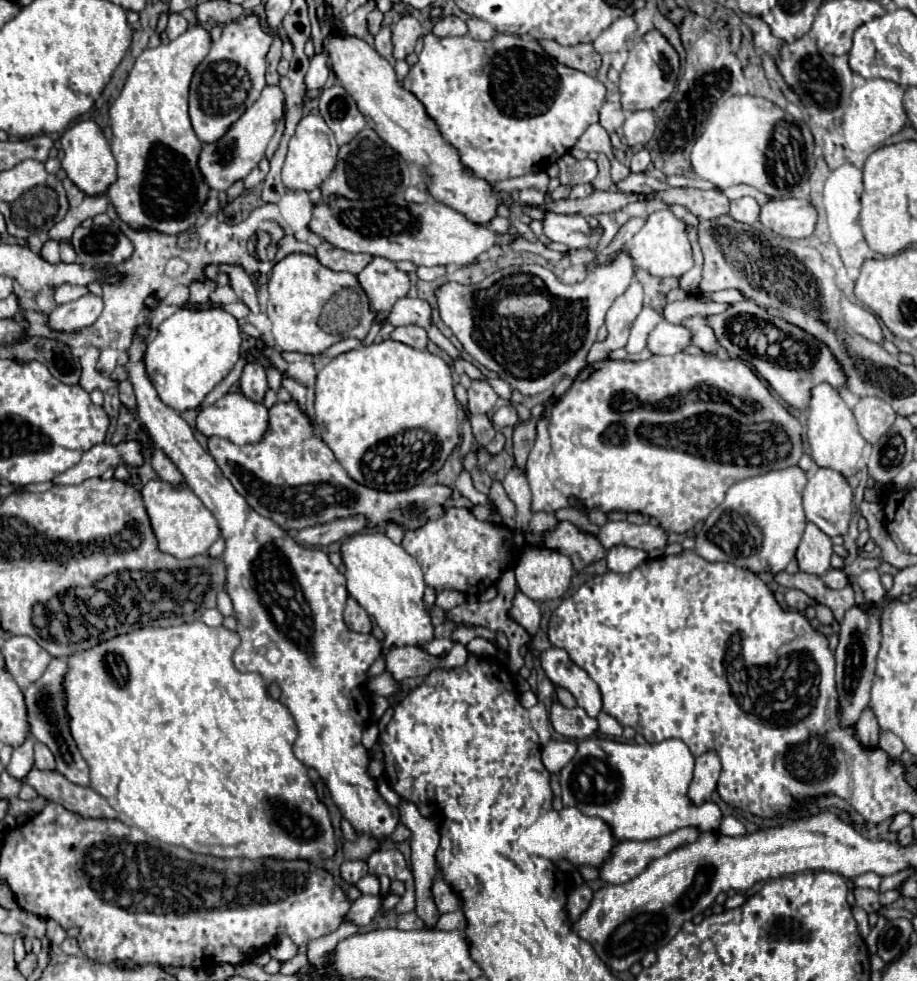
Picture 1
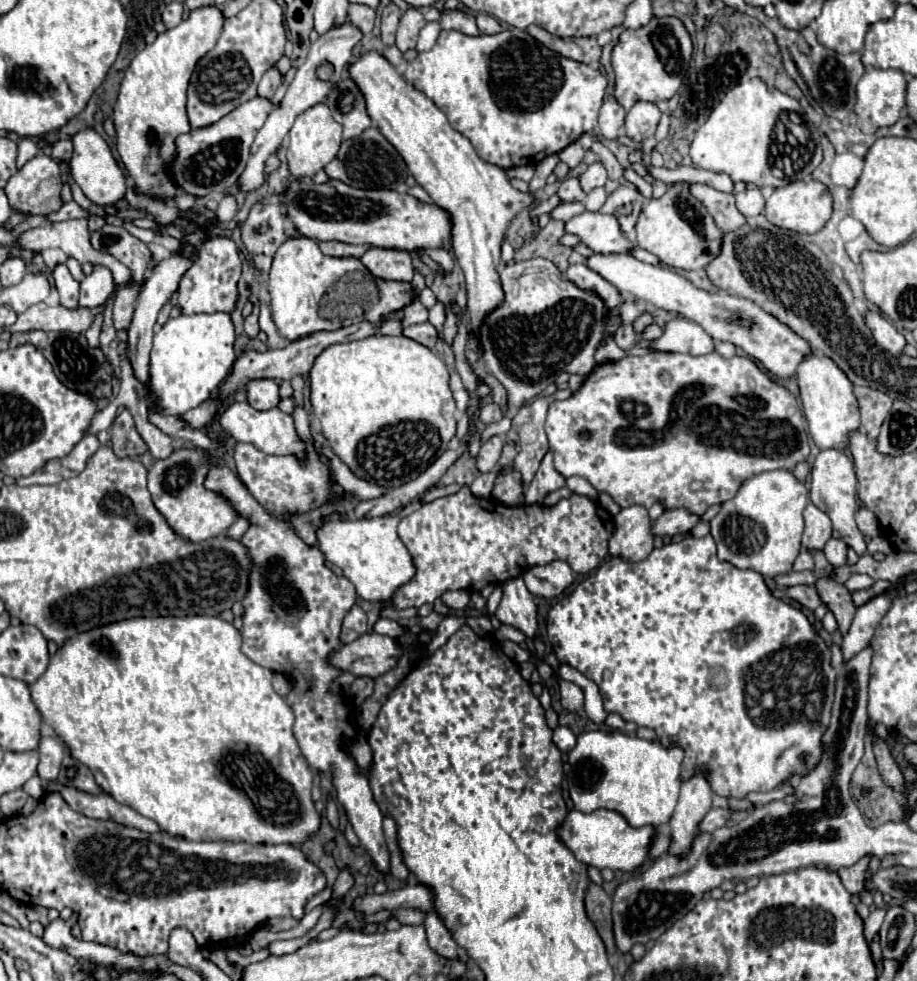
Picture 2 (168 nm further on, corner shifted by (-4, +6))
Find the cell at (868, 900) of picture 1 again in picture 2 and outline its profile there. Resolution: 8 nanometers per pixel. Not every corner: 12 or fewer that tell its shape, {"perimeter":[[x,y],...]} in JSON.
{"perimeter":[[872,857],[836,869],[842,885],[858,895],[864,889],[866,867]]}

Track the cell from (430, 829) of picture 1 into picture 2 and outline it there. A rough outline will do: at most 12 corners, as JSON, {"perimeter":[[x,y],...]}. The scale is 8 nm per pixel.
{"perimeter":[[430,913],[424,921],[428,945],[440,957],[458,959],[458,945],[442,919]]}

